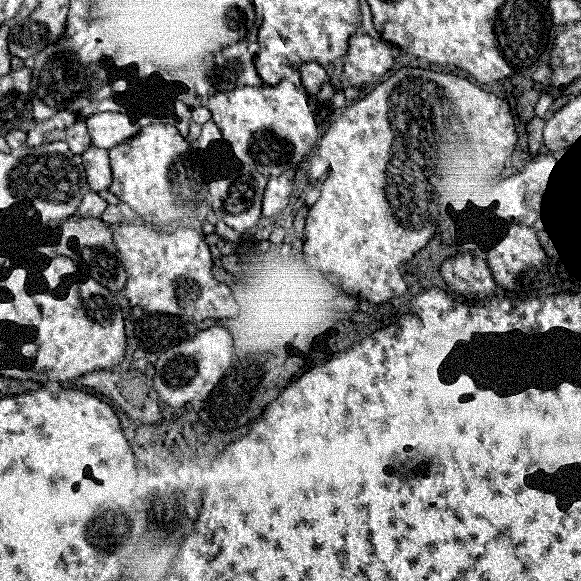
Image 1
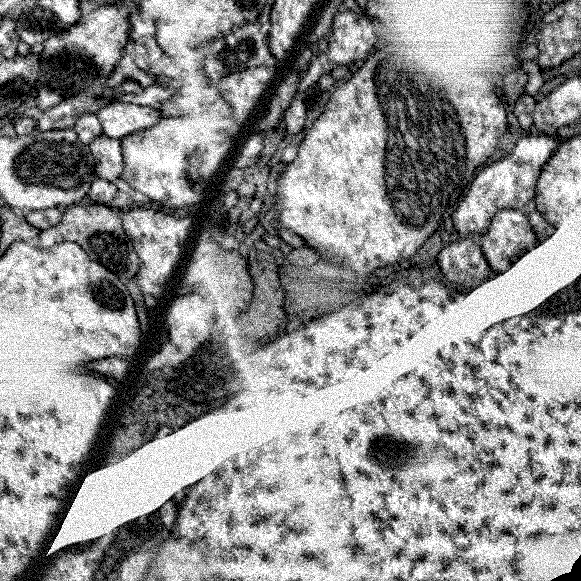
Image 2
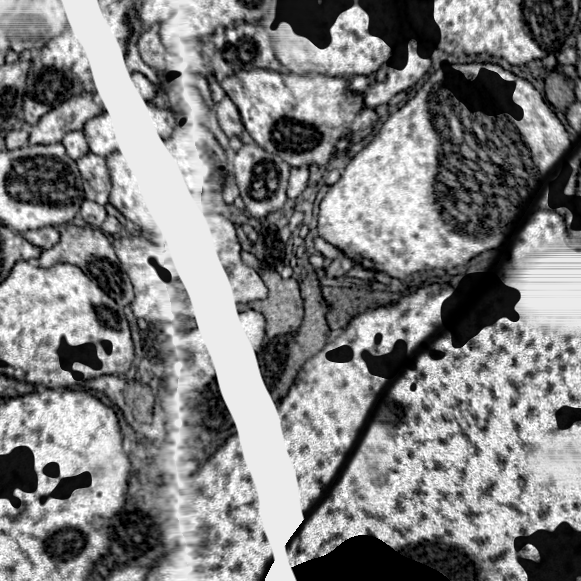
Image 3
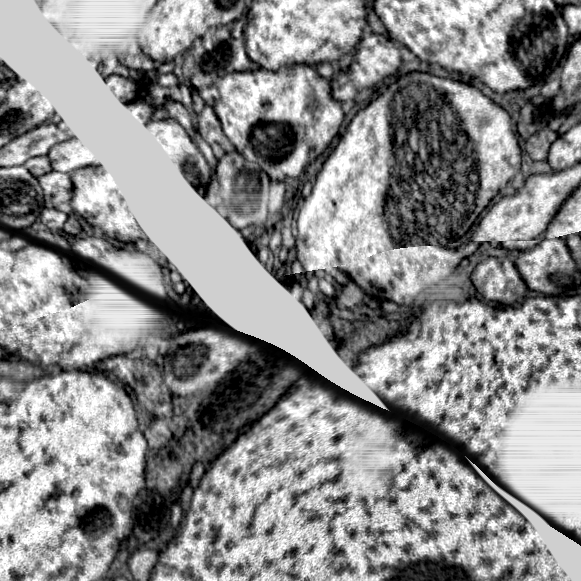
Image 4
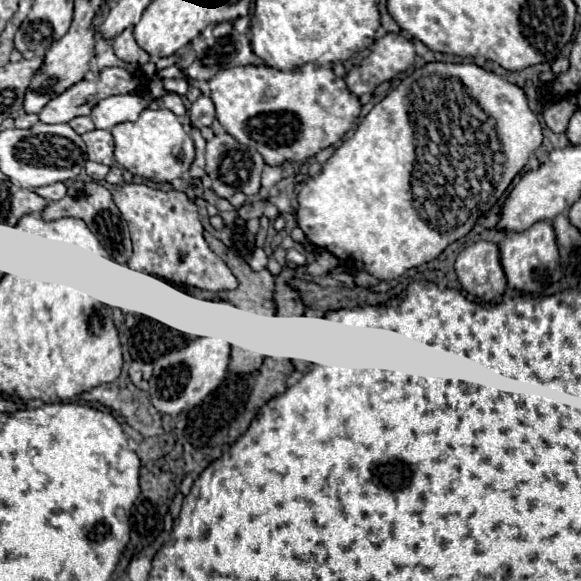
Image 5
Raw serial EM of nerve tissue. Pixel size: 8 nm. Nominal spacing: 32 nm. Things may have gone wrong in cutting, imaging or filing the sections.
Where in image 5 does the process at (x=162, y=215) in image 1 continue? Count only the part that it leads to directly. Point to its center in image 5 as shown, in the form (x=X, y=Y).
(x=156, y=148)

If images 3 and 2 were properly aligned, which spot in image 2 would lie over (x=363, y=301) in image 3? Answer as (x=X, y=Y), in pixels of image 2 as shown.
(x=326, y=299)

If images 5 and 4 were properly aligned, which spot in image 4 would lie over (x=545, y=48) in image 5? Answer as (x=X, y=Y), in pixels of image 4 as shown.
(x=534, y=70)

